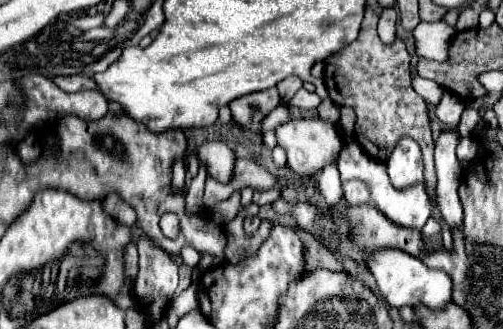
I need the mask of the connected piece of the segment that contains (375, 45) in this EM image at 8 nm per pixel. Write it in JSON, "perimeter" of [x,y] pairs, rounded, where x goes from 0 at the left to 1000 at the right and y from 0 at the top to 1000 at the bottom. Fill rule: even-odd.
{"perimeter":[[[724,52],[716,106],[704,131],[688,137],[680,155],[644,179],[644,258],[652,271],[656,301],[672,325],[696,325],[708,343],[704,410],[720,453],[751,483],[767,489],[775,459],[799,416],[819,416],[843,477],[843,550],[851,581],[863,581],[863,429],[855,404],[855,362],[843,301],[819,271],[815,228],[815,167],[807,155],[803,125],[791,112],[783,131],[767,137],[755,125],[748,100],[751,52]]]}

